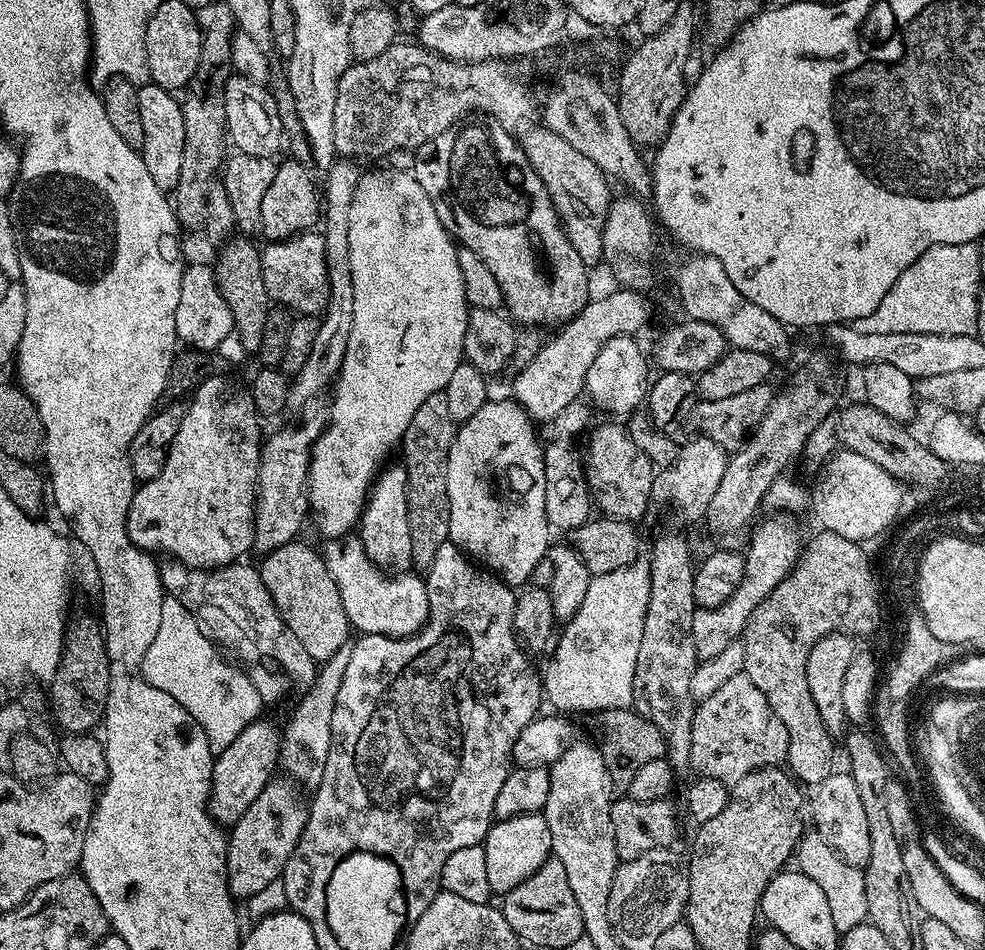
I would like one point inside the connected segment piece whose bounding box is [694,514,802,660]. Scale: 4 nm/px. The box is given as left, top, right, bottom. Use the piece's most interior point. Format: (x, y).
(772, 553)

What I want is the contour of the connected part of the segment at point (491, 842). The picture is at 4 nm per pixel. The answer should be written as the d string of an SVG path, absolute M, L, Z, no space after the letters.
M538 812L525 816L512 816L509 820L496 820L489 828L483 843L486 850L486 871L493 894L503 894L514 890L518 882L526 882L542 862L552 856L550 826L546 818Z

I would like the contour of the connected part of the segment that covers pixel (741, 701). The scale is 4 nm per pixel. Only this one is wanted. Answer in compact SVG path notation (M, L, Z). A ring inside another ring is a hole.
M741 674L696 704L690 754L696 776L718 778L718 782L731 786L754 770L775 768L787 761L786 726L782 726L782 718L774 714L770 702L766 702L766 694Z

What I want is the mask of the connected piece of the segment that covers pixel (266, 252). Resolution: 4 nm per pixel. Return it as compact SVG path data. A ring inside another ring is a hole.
M319 231L299 232L288 240L273 240L263 245L262 282L273 305L301 316L319 317L328 305L330 282L326 274L326 242Z

